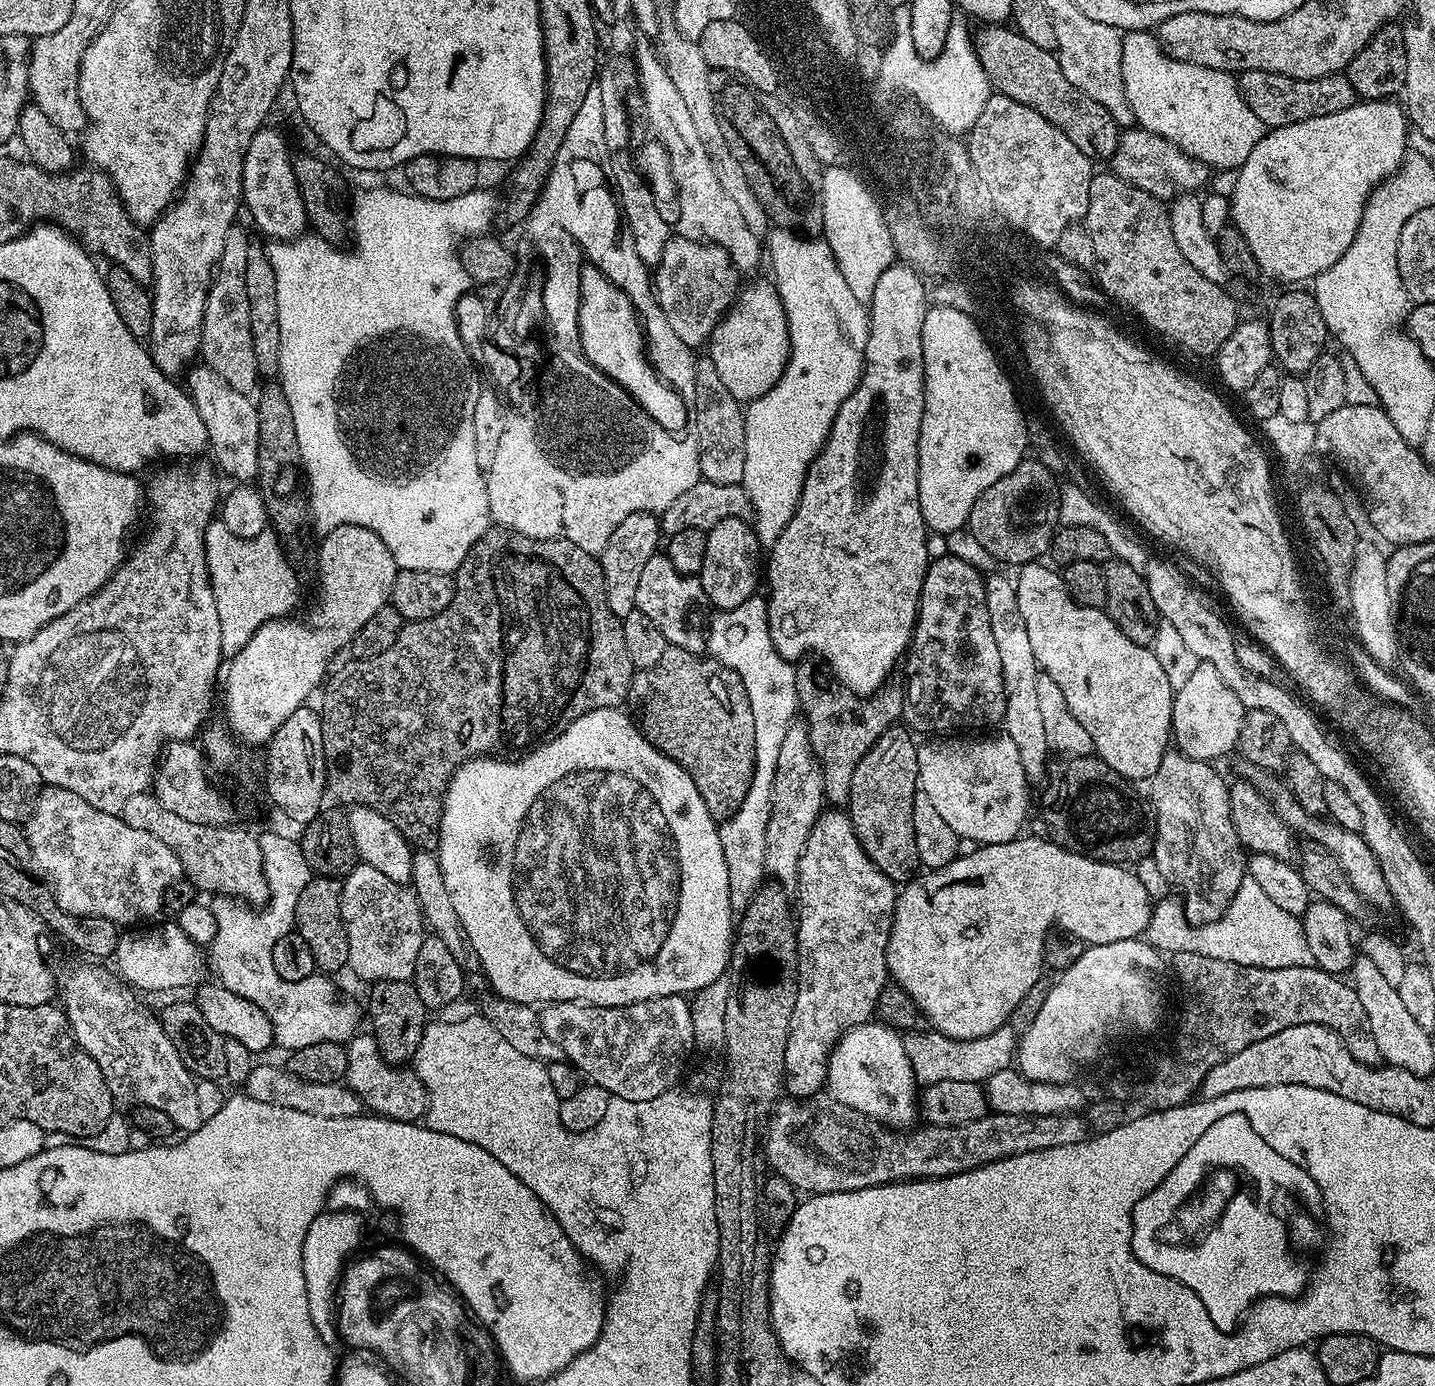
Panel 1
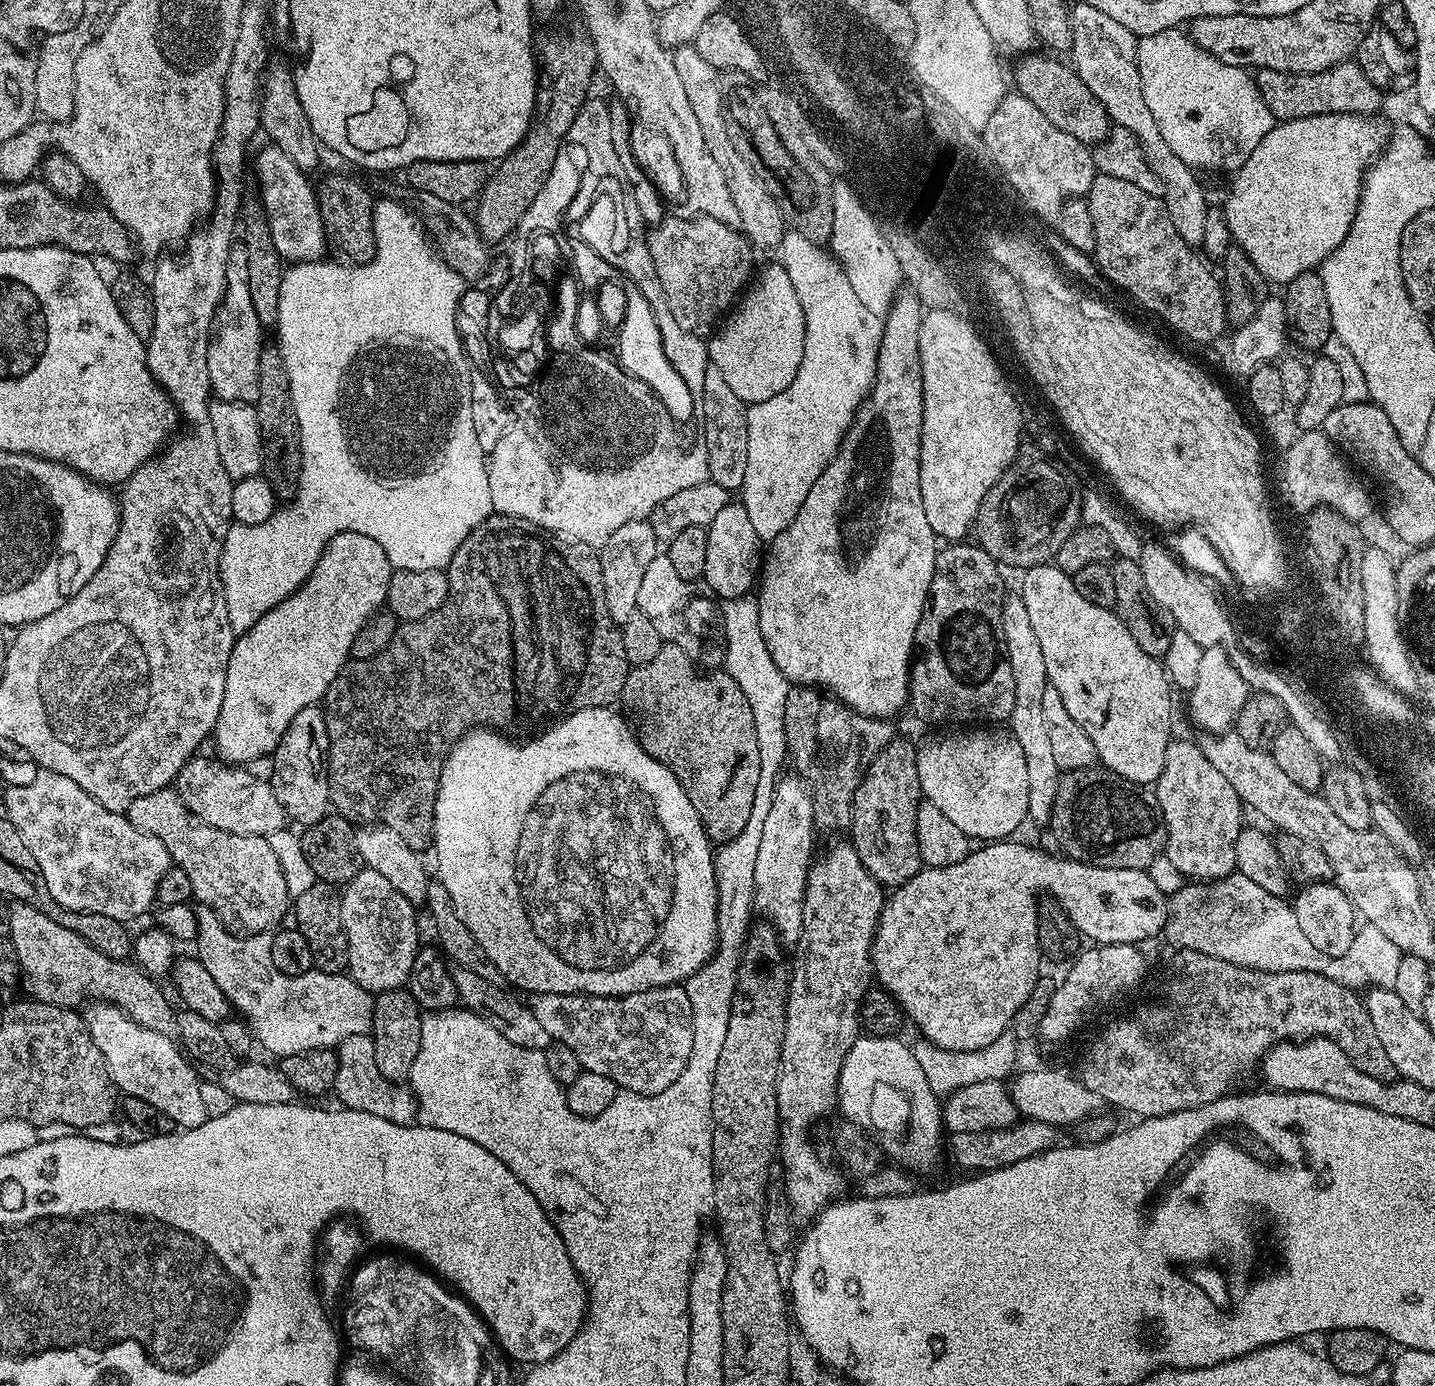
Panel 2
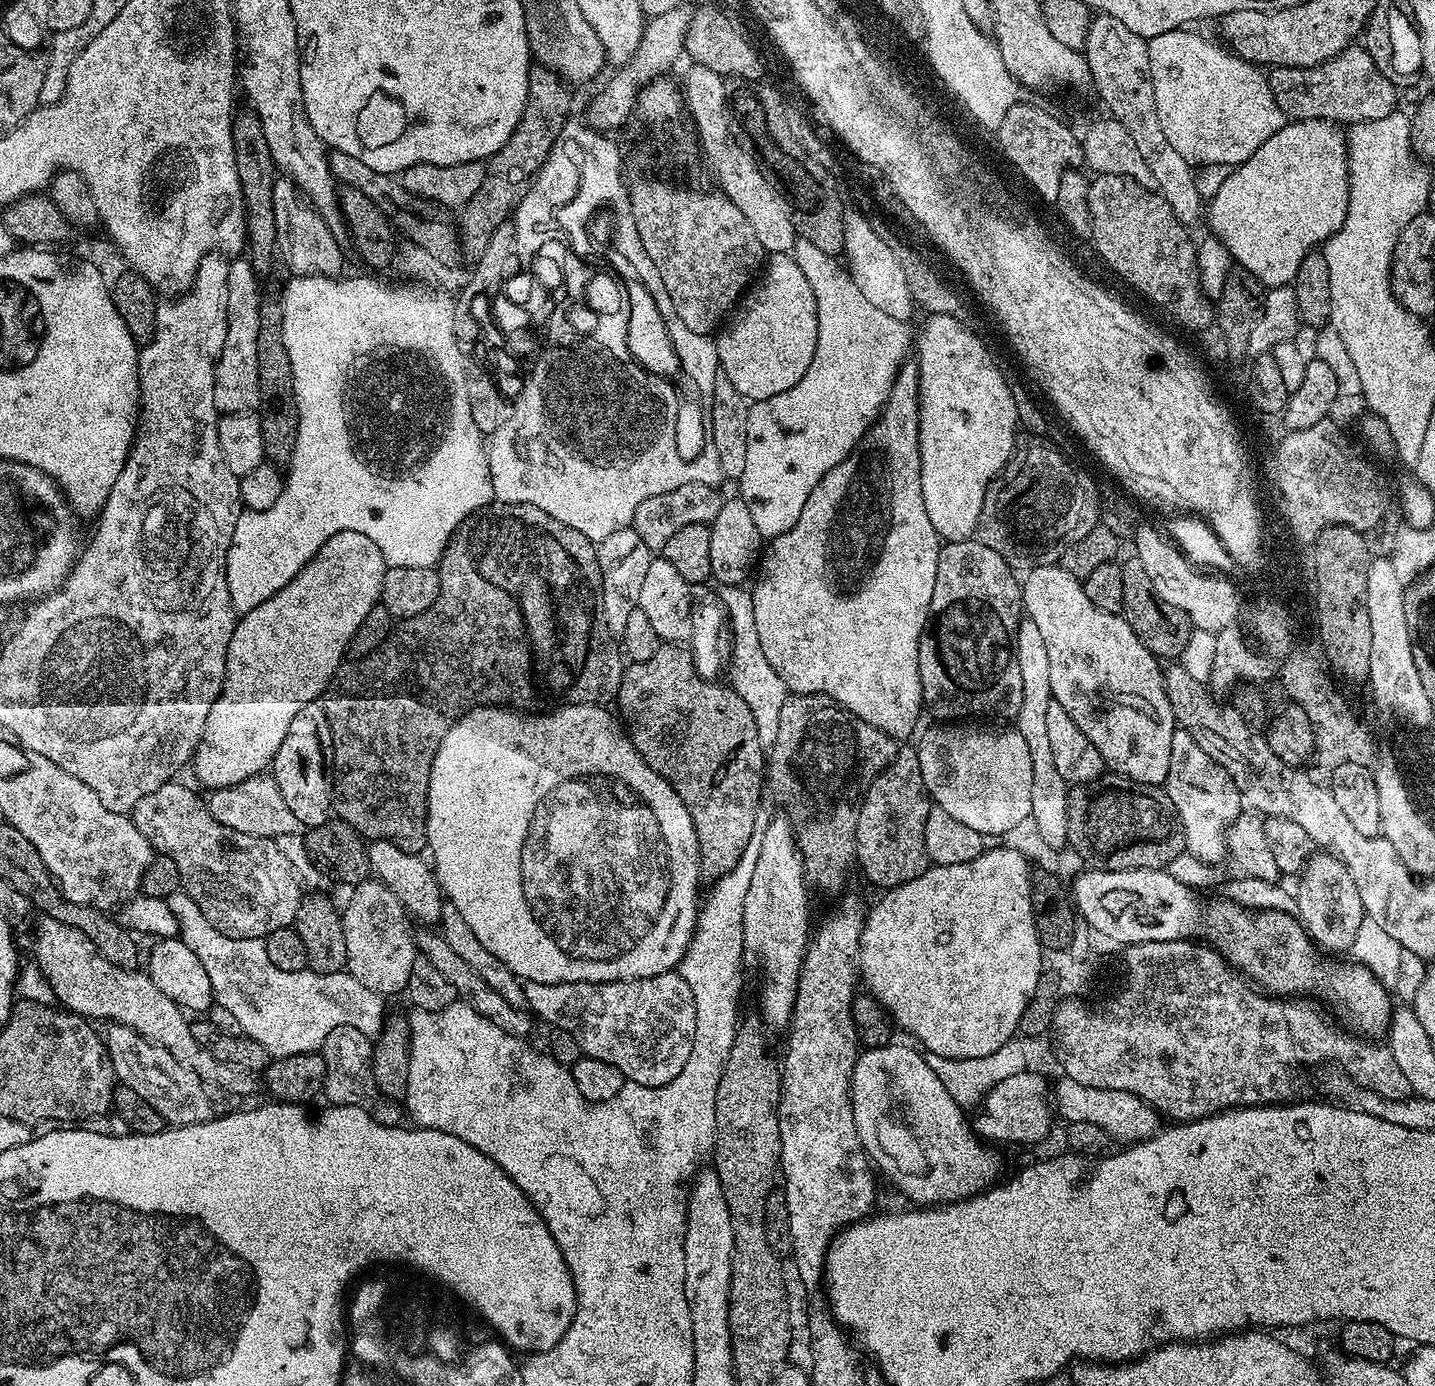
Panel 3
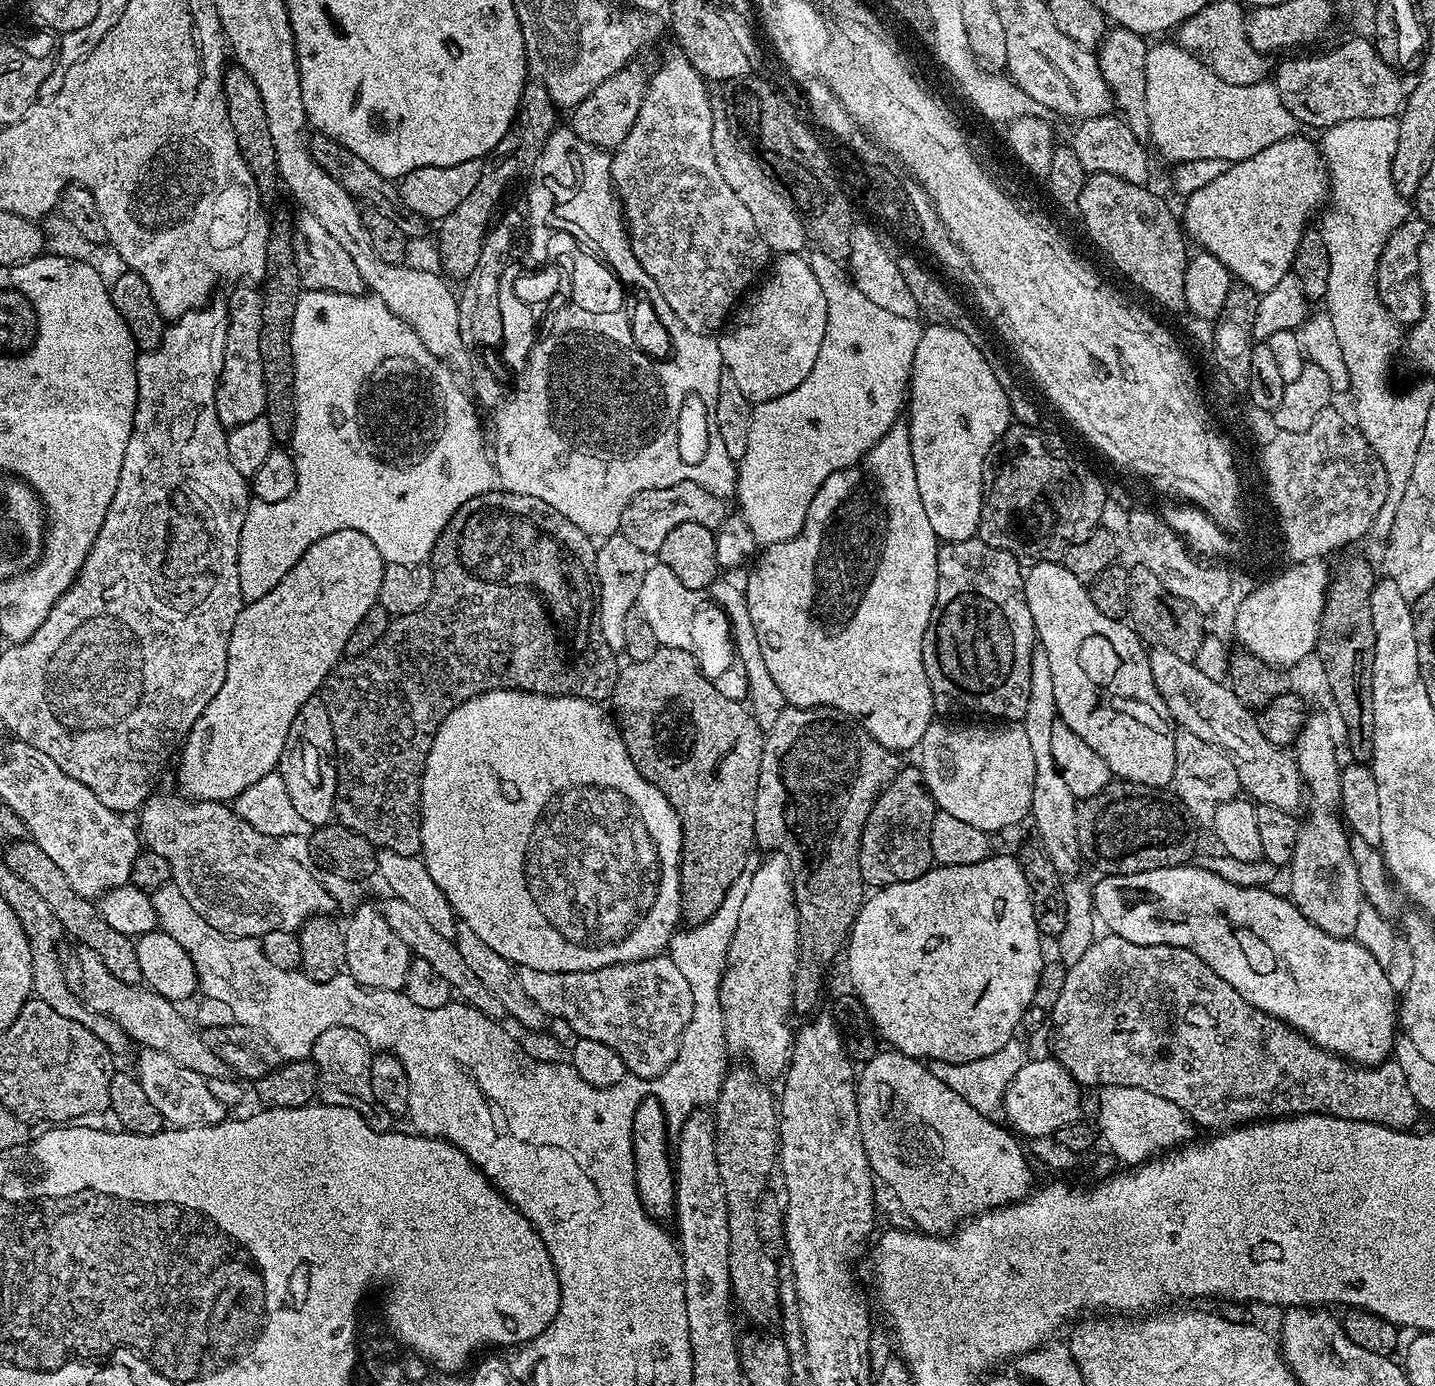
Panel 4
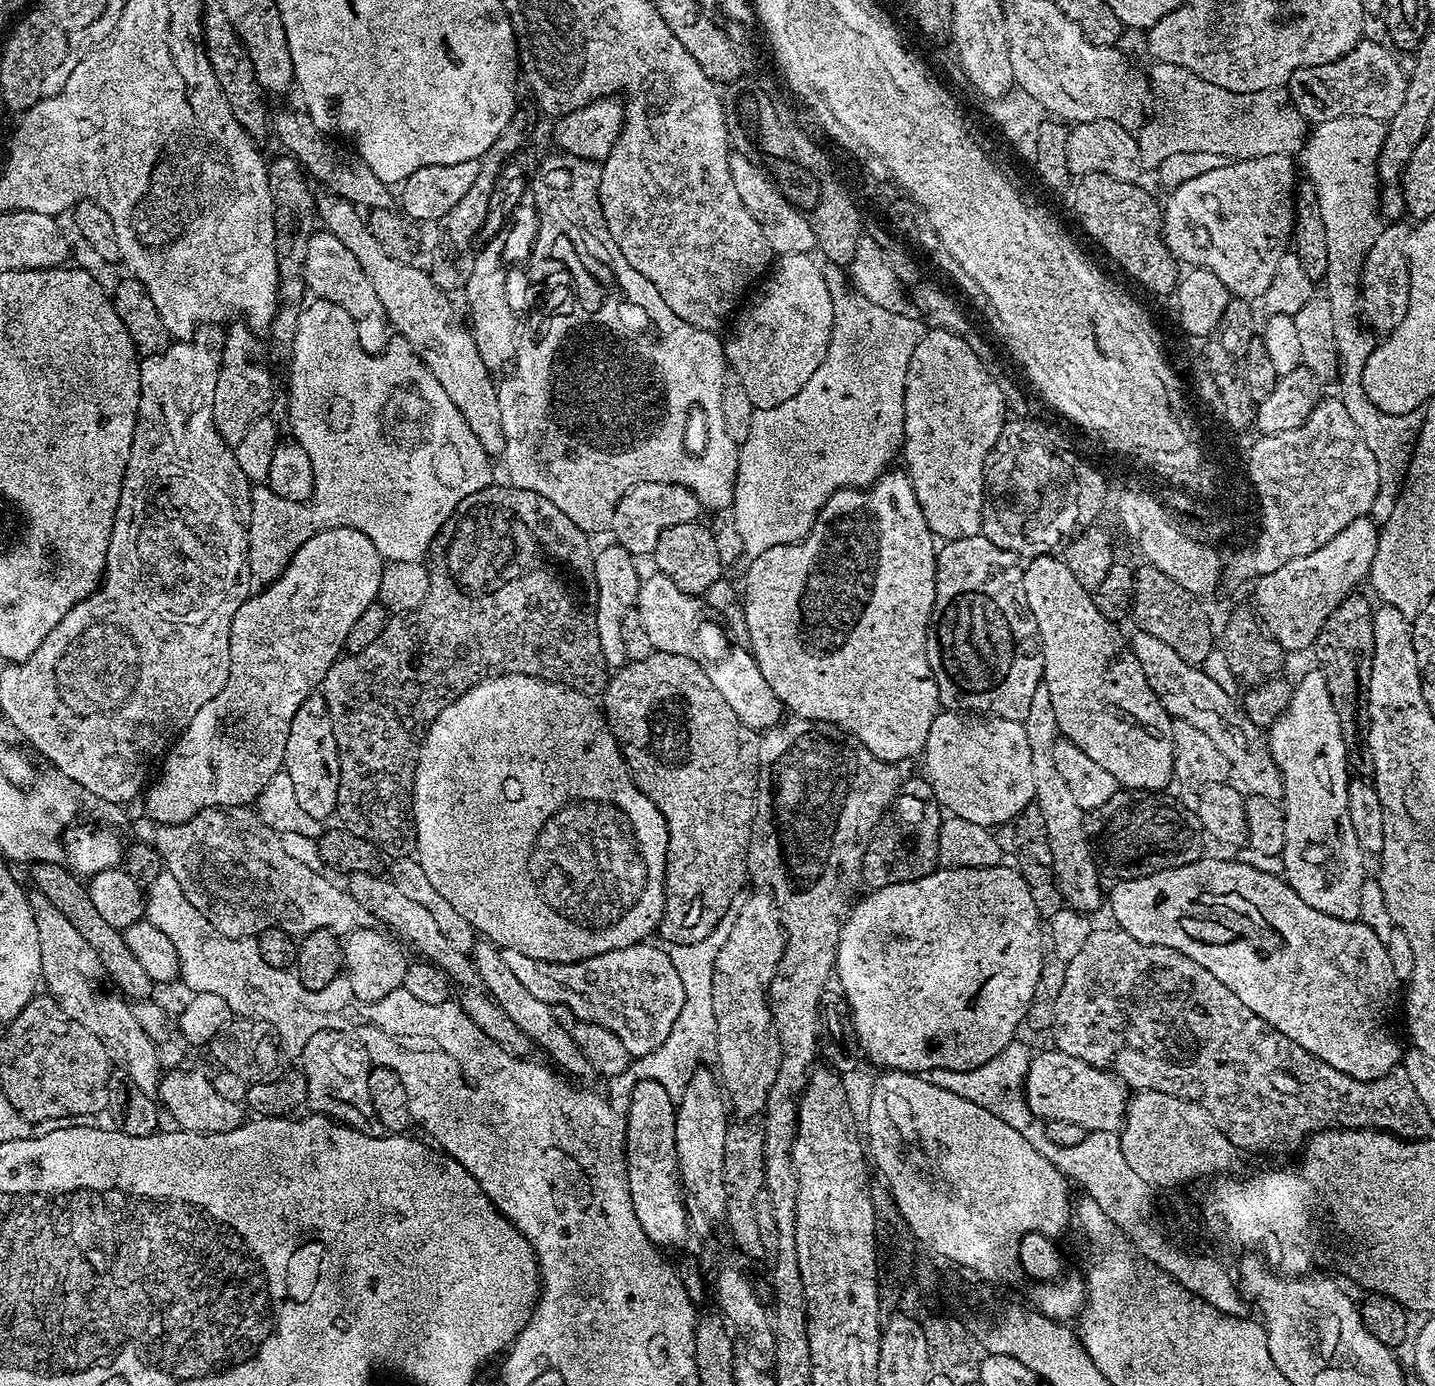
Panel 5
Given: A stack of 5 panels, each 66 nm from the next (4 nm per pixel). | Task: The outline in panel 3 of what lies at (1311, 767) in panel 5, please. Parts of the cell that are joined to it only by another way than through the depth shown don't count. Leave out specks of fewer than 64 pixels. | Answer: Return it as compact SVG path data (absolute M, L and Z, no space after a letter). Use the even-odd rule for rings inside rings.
M1316 850L1308 859L1308 864L1295 884L1296 909L1294 912L1300 923L1304 925L1305 932L1311 936L1312 943L1323 949L1325 953L1347 953L1365 918L1362 898L1358 898L1358 886L1354 886L1354 878L1350 878L1348 867L1331 852Z

